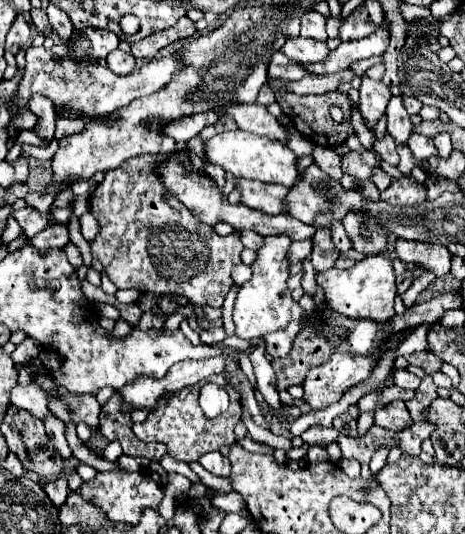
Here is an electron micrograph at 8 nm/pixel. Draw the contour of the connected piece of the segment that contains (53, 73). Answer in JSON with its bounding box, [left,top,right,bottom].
[18,45,186,115]

